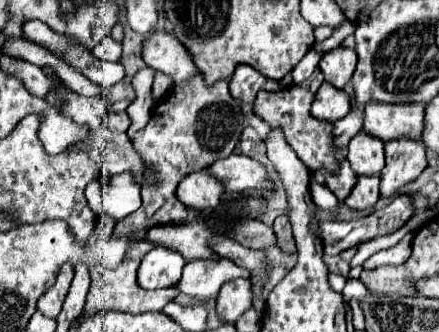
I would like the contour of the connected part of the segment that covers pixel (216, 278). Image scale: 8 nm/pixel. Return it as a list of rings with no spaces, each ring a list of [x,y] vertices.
[[[229,259],[191,261],[185,265],[183,277],[175,287],[179,293],[189,297],[211,299],[219,293],[225,281],[235,277],[245,277],[245,269],[239,269]]]

